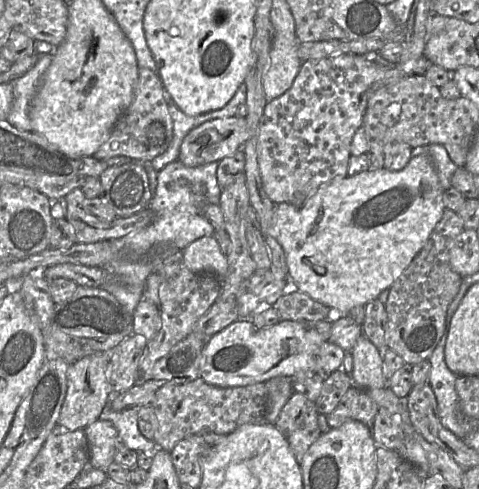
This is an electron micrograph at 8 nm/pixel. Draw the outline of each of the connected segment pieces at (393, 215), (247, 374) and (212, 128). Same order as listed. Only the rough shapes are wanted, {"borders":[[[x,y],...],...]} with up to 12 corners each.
{"borders":[[[428,154],[336,177],[269,234],[290,289],[348,315],[445,210]],[[238,319],[209,338],[199,372],[221,388],[306,371],[345,353],[313,326]],[[246,118],[202,123],[178,161],[198,167],[241,150]]]}

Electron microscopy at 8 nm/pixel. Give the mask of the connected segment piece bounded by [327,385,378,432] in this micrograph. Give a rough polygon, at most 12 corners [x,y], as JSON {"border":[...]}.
{"border":[[352,385],[327,422],[348,420],[372,432],[378,406],[366,389]]}

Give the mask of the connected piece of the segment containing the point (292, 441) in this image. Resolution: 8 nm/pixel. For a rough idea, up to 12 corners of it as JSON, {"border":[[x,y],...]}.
{"border":[[294,392],[274,424],[299,464],[322,434],[316,402]]}

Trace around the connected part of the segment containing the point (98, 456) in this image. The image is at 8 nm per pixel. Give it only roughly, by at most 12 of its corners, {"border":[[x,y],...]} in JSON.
{"border":[[100,418],[84,428],[88,465],[105,470],[118,451],[115,426]]}

